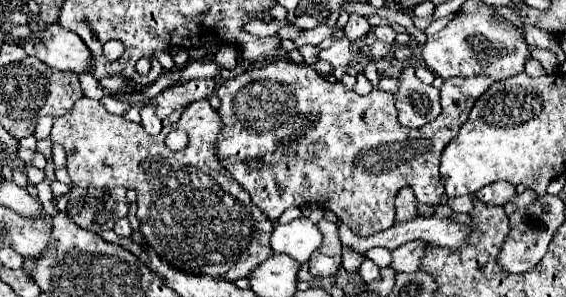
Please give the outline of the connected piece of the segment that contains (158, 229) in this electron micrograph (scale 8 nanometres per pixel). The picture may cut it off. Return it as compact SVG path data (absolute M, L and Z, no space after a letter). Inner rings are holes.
M82 97L72 107L70 113L56 117L56 123L52 127L50 139L52 143L60 143L66 149L68 155L68 175L72 185L81 188L114 188L125 187L134 189L138 197L138 221L140 221L140 233L144 235L146 243L156 251L156 255L176 267L178 271L192 273L192 275L210 275L214 279L226 279L236 281L242 277L248 277L258 263L266 261L270 251L270 235L272 235L272 221L252 203L250 195L238 185L238 181L232 179L230 171L222 167L218 155L216 155L216 143L218 135L222 133L222 117L218 109L210 105L208 99L196 101L186 107L182 117L164 127L156 137L148 135L142 125L132 123L120 115L112 115L100 105L100 101ZM172 129L184 129L188 133L188 145L186 149L172 153L164 137ZM90 155L102 155L98 159L90 159Z

